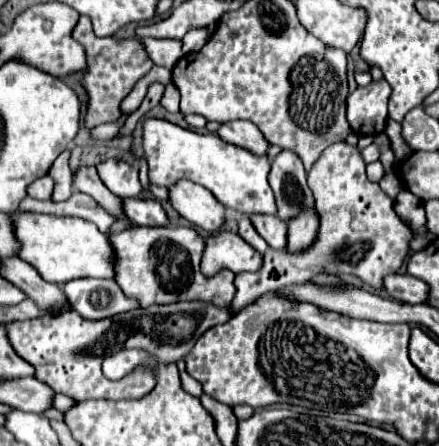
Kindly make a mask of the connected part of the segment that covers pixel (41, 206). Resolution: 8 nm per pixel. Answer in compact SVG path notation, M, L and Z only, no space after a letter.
M73 192L73 196L65 202L53 202L53 200L35 200L27 196L21 206L21 212L37 212L37 214L55 214L55 216L77 216L83 220L93 222L101 232L107 232L109 226L115 222L93 198L81 192Z

